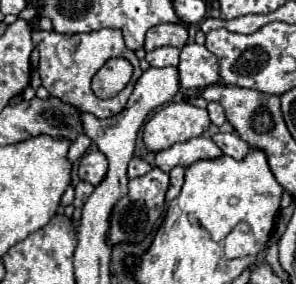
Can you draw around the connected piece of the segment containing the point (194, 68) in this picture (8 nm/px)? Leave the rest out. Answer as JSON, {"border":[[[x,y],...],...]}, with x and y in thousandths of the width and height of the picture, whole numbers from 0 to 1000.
{"border":[[[635,151],[608,187],[608,299],[622,313],[689,313],[736,292],[736,208],[689,158]]]}

